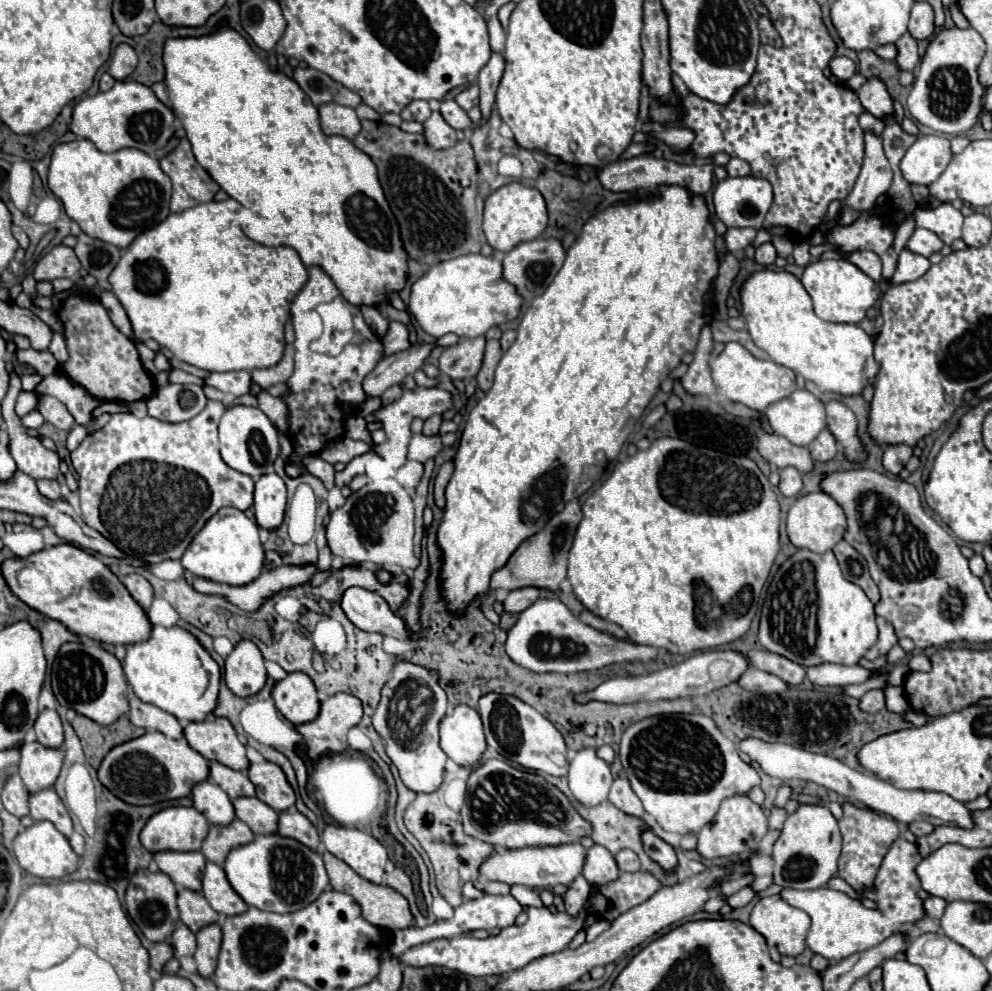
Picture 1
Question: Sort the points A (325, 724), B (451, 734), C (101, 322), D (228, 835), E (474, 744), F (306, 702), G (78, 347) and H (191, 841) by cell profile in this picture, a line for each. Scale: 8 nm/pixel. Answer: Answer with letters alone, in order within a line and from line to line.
A
B E
C G
D
F
H

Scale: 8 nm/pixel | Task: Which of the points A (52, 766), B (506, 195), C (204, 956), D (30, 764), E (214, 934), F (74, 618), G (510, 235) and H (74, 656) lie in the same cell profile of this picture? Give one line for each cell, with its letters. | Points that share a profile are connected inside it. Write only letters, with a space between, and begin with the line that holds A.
A D
B G
C E
F
H

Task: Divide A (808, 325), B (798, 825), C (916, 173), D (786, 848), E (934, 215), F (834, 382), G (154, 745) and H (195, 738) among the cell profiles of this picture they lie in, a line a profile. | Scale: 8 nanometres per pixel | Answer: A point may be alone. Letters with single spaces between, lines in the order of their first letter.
A F
B D
C
E
G
H

